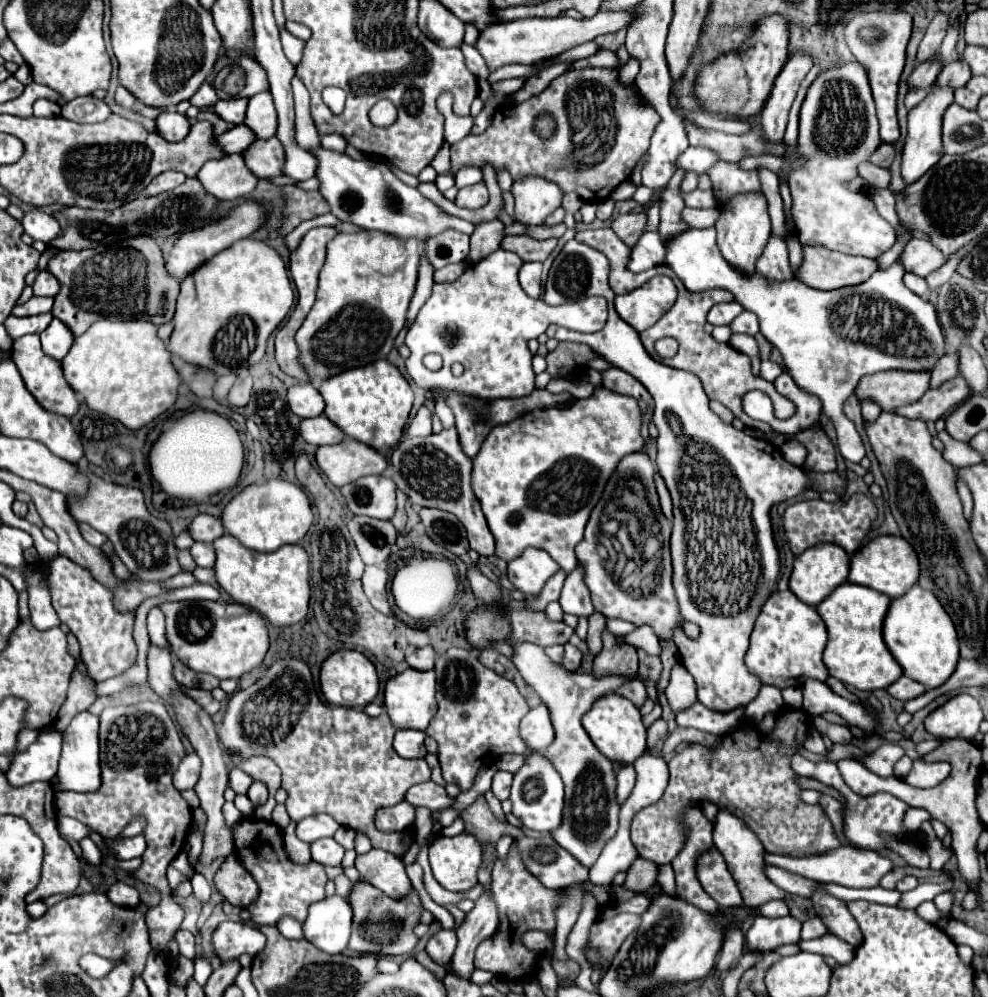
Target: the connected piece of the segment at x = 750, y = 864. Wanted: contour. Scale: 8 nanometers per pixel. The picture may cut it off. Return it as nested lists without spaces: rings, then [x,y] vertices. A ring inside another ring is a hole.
[[[727,809],[717,811],[715,823],[713,823],[713,843],[723,853],[725,861],[729,865],[729,871],[731,871],[731,875],[733,875],[733,879],[735,879],[735,883],[737,883],[743,899],[745,899],[745,905],[757,907],[757,905],[761,905],[769,899],[783,899],[783,901],[787,901],[793,917],[807,921],[807,917],[815,915],[809,899],[801,899],[799,895],[789,895],[769,881],[769,877],[765,875],[765,865],[767,865],[765,863],[765,853],[767,851],[761,845],[761,841],[757,839],[757,835],[749,829],[749,825],[745,825],[743,819],[739,819],[735,813],[731,813]]]

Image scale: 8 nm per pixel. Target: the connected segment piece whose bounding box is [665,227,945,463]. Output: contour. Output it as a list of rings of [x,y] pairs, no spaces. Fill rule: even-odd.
[[[715,227],[689,229],[685,235],[665,243],[665,249],[665,263],[675,271],[675,275],[689,291],[697,293],[707,289],[727,289],[733,293],[737,303],[757,315],[763,337],[781,351],[785,369],[793,381],[807,393],[821,399],[821,411],[835,425],[839,453],[851,463],[861,463],[865,457],[865,447],[853,421],[841,417],[841,407],[853,393],[857,381],[863,375],[887,369],[933,371],[937,361],[945,355],[945,337],[937,323],[935,307],[903,285],[905,271],[899,263],[893,263],[883,271],[875,271],[865,283],[855,287],[821,291],[807,287],[797,279],[775,283],[757,271],[751,275],[739,271],[721,255],[715,243]],[[863,295],[865,309],[859,313],[859,299]],[[887,309],[903,309],[909,325],[913,323],[913,331],[899,329],[899,335],[887,335]],[[875,325],[879,325],[879,329],[871,335]]]

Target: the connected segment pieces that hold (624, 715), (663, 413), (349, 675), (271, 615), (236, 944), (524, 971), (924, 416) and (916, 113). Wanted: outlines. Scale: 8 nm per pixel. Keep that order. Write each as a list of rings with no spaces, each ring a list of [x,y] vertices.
[[[609,693],[591,705],[591,709],[583,715],[583,729],[591,737],[593,745],[611,761],[621,761],[627,765],[647,751],[647,741],[645,741],[647,729],[641,723],[639,709],[629,699],[617,693]]]
[[[575,239],[567,241],[561,253],[555,257],[547,283],[543,301],[547,305],[563,305],[575,301],[579,297],[599,295],[605,297],[608,305],[608,318],[605,327],[597,333],[579,333],[559,325],[549,325],[547,335],[563,341],[563,337],[575,337],[569,341],[589,345],[599,357],[609,361],[613,367],[619,367],[641,381],[653,397],[653,423],[659,429],[657,437],[657,469],[665,479],[665,485],[673,499],[673,533],[671,533],[671,557],[673,557],[673,589],[679,603],[679,613],[683,621],[693,621],[701,627],[701,635],[697,641],[689,641],[681,627],[673,629],[673,643],[679,649],[681,663],[693,675],[697,683],[699,701],[713,711],[727,713],[737,707],[745,707],[749,699],[755,699],[761,681],[755,675],[749,675],[743,657],[749,647],[749,635],[753,631],[753,623],[775,589],[779,575],[779,553],[773,541],[773,531],[769,523],[769,509],[773,503],[781,503],[799,495],[805,487],[809,487],[809,479],[803,469],[789,465],[777,447],[765,439],[755,439],[737,431],[733,425],[725,425],[711,409],[709,399],[703,393],[701,379],[689,371],[673,369],[657,363],[649,357],[643,347],[639,333],[627,325],[617,311],[613,309],[613,297],[609,283],[609,261],[593,251],[593,247],[583,245]]]
[[[335,651],[333,655],[329,655],[323,665],[321,665],[321,675],[319,675],[319,685],[321,685],[321,693],[327,699],[327,703],[331,705],[341,705],[341,707],[365,707],[367,703],[371,703],[377,693],[379,693],[379,677],[375,671],[375,665],[359,651]]]
[[[231,535],[213,541],[217,555],[215,579],[219,587],[237,603],[257,611],[273,627],[299,623],[309,611],[309,557],[301,545],[285,545],[273,553],[257,553],[241,547]]]
[[[225,921],[213,933],[213,947],[221,961],[235,959],[243,953],[257,955],[265,947],[265,935],[255,925]]]
[[[517,843],[511,845],[505,859],[497,859],[491,873],[491,887],[489,895],[495,901],[497,913],[499,913],[499,925],[493,935],[483,939],[475,953],[475,967],[493,973],[495,977],[507,979],[507,981],[527,981],[529,977],[535,977],[539,969],[539,951],[529,951],[523,945],[523,933],[527,931],[543,931],[549,937],[555,933],[555,911],[569,901],[567,891],[555,891],[547,889],[535,875],[529,873],[521,859],[521,851]]]
[[[957,375],[949,381],[945,381],[937,389],[929,389],[919,403],[899,407],[897,413],[907,419],[921,419],[921,421],[937,421],[943,417],[949,409],[953,409],[957,403],[961,403],[969,395],[969,385],[963,375]]]
[[[933,87],[931,93],[915,107],[909,111],[909,125],[907,125],[907,137],[901,153],[901,179],[911,185],[917,181],[923,173],[927,173],[943,155],[943,145],[941,145],[941,117],[945,109],[953,103],[953,89],[945,87]]]

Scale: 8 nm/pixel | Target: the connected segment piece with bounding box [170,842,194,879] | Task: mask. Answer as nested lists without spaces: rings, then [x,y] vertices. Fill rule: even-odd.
[[[185,843],[185,847],[183,848],[183,851],[177,855],[177,859],[173,861],[173,863],[170,863],[170,865],[173,865],[173,867],[177,867],[177,869],[188,876],[190,879],[194,875],[194,870],[190,868],[188,865],[188,860],[187,860],[187,853],[190,850],[190,845],[189,843]]]

